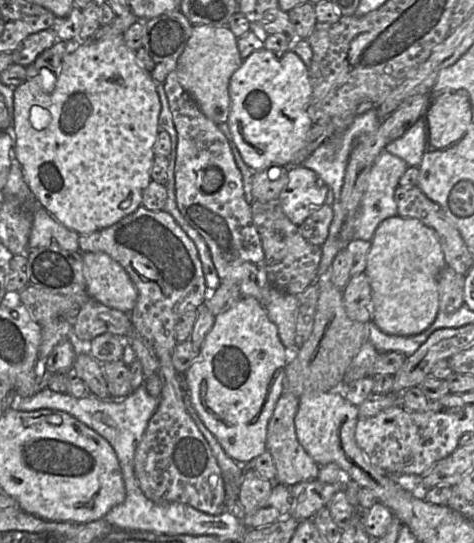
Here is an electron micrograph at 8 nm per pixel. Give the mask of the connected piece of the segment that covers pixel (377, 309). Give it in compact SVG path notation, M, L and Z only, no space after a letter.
M401 216L385 219L377 227L367 254L364 271L372 290L373 322L386 334L396 336L416 335L425 331L439 311L439 277L446 266L437 233L420 220Z

